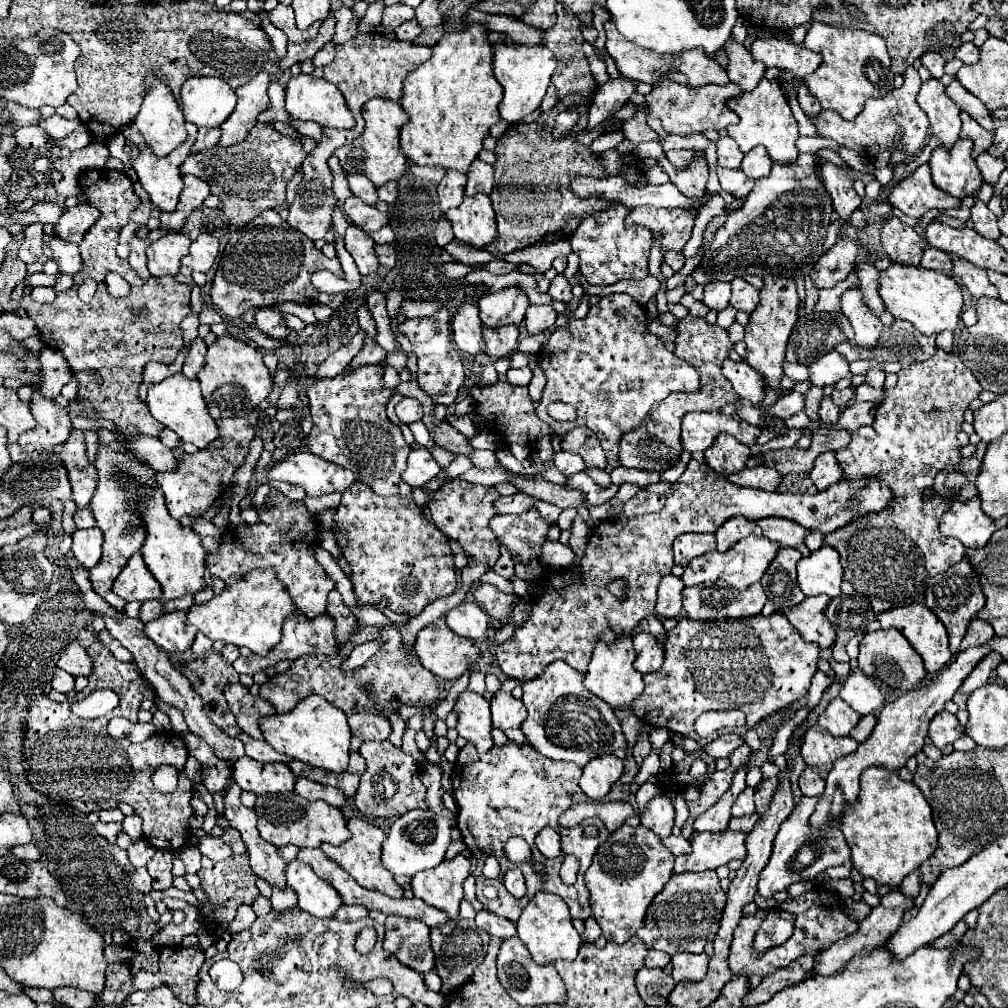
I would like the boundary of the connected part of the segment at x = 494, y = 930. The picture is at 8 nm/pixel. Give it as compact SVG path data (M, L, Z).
M480 910L476 916L476 926L486 930L492 936L498 936L500 940L506 940L510 936L516 936L516 926L514 922L508 922L506 918L494 916L488 910Z

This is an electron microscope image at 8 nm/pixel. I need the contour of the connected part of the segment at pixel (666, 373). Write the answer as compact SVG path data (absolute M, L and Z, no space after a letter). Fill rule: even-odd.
M628 294L604 296L584 318L570 316L566 326L552 332L546 348L540 352L540 364L548 384L536 414L552 426L558 438L574 426L592 426L604 444L612 468L620 466L620 438L640 426L654 402L664 400L670 392L696 392L700 386L696 370L668 352L662 338L650 334L644 308ZM550 402L576 406L578 418L574 422L558 422L550 418L546 412Z

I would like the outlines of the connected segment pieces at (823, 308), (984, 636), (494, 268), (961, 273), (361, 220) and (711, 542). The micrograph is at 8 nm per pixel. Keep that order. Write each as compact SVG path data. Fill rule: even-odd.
M852 272L844 282L838 282L834 288L828 290L820 290L820 300L816 304L818 312L840 312L840 298L846 290L860 286L860 280L856 276L856 272Z
M974 618L968 626L968 632L966 632L962 644L960 644L960 650L968 650L972 646L982 646L992 636L994 636L994 628L988 622L984 622L980 618Z
M492 260L492 262L484 264L484 270L488 270L490 274L508 274L508 272L512 272L512 268L514 268L514 264L510 264L506 260Z
M950 254L952 258L952 272L956 278L960 278L960 284L974 296L974 298L980 298L980 296L990 296L990 298L996 298L996 288L990 284L988 276L986 276L986 270Z
M348 196L342 204L342 210L344 210L348 222L362 228L364 232L374 232L374 230L380 230L382 226L388 224L388 216L384 212L380 212L374 206L366 206L356 196Z
M682 534L673 542L676 565L688 566L690 560L716 548L714 534Z

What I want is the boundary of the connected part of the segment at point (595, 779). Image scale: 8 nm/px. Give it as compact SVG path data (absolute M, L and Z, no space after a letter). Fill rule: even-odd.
M604 754L590 760L582 770L580 788L588 798L602 800L608 794L610 786L620 778L622 766L624 762L614 754Z

